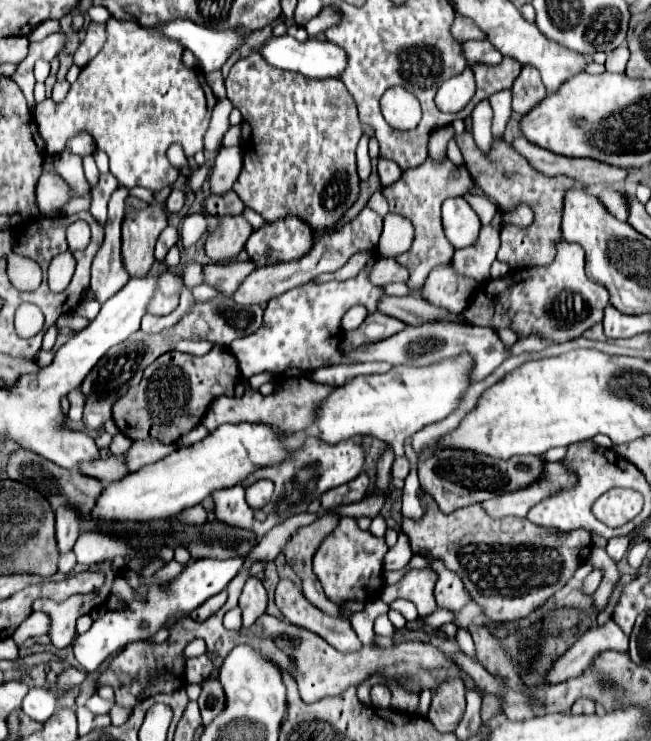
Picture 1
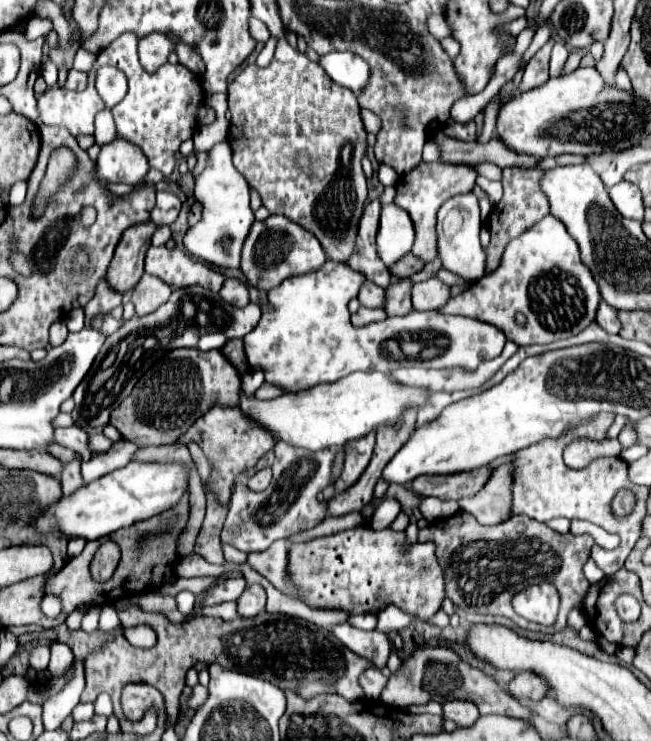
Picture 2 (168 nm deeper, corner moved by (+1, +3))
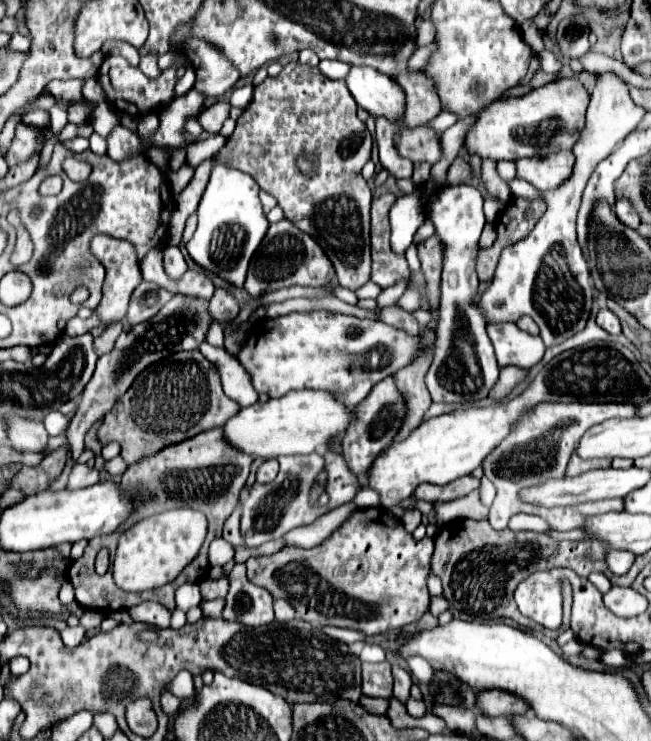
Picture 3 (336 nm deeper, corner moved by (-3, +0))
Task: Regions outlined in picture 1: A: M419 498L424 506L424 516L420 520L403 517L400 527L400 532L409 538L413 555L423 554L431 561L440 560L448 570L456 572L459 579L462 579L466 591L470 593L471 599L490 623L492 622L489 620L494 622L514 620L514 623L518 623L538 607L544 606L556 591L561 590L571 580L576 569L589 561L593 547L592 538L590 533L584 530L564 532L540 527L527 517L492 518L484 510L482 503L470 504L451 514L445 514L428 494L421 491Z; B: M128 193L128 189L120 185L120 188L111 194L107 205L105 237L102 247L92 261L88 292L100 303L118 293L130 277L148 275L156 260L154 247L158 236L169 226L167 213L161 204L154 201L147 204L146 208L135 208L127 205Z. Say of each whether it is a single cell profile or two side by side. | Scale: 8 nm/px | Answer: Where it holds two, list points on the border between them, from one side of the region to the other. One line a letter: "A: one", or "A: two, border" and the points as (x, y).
A: one
B: two, border (126, 204), (120, 225), (120, 252), (124, 267), (130, 276)

